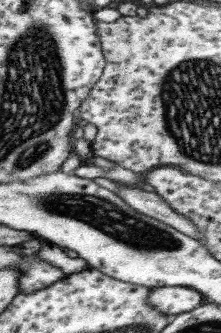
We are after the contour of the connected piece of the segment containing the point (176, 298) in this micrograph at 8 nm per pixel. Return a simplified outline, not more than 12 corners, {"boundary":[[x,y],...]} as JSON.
{"boundary":[[186,287],[150,289],[148,305],[165,315],[187,313],[204,302]]}

